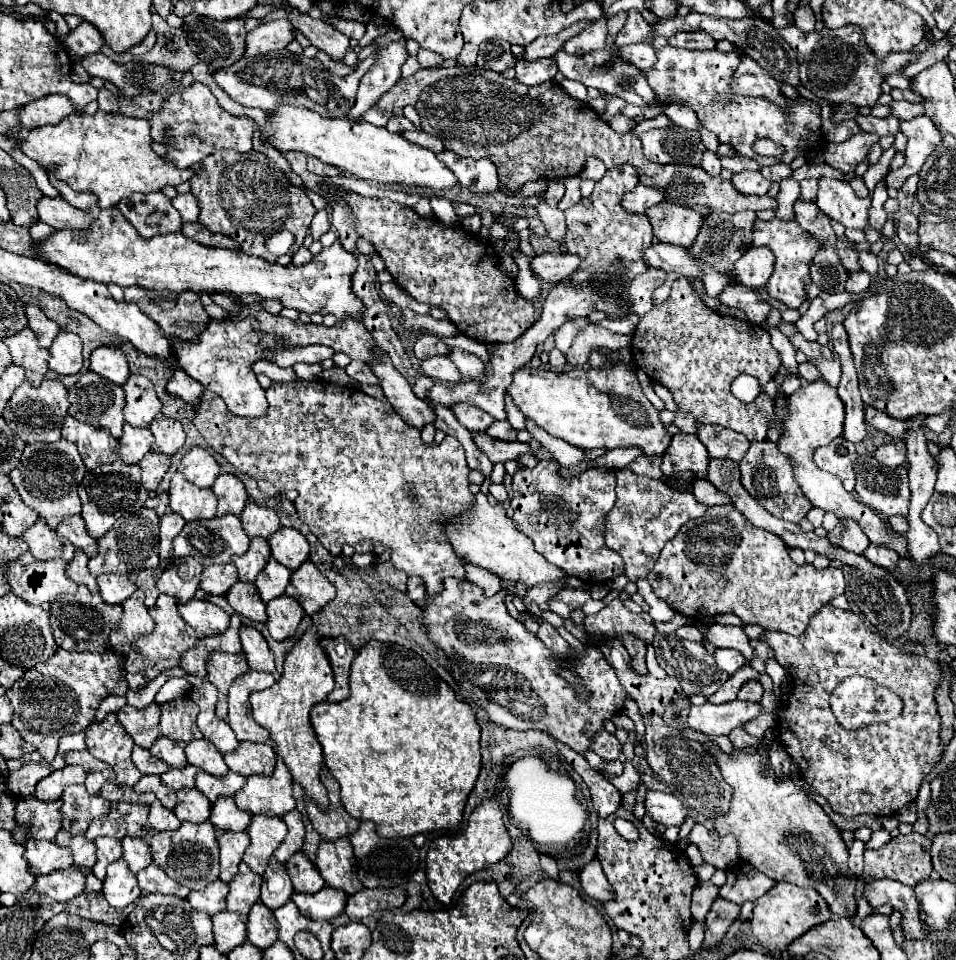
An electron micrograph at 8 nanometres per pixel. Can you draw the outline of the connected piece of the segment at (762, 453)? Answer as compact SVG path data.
M774 422L770 436L766 436L762 442L750 444L750 450L746 452L746 456L740 462L740 472L742 472L740 480L742 480L742 486L746 488L746 492L762 508L766 508L772 516L800 524L800 520L806 516L806 512L812 508L812 504L802 496L802 490L798 488L798 482L792 476L794 472L790 468L790 460L786 460L786 456L782 456L778 452L776 442L778 442L778 422Z

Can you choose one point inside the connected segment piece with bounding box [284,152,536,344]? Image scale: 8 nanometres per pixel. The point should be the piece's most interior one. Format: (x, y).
(438, 264)

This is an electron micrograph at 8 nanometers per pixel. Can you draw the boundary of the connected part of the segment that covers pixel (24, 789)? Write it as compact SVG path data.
M46 760L40 762L28 762L24 764L20 770L10 772L8 776L8 786L12 788L12 792L16 796L24 796L24 794L32 794L36 784L46 778L52 772L52 764L48 764Z

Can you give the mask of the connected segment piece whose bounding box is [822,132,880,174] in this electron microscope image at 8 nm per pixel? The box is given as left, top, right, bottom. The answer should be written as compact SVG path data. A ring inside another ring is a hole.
M860 132L852 136L846 142L840 144L828 144L824 150L824 162L836 170L842 170L844 174L854 172L854 168L868 156L870 146L880 140L878 134L870 132Z

